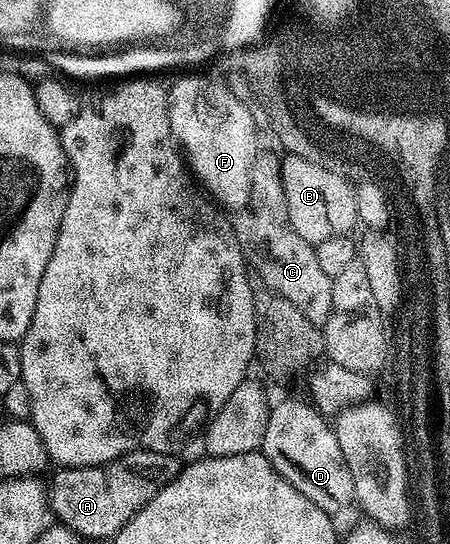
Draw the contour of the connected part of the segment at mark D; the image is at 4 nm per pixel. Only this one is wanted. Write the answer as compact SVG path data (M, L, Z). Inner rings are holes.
M280 402L277 406L275 403L269 409L260 450L281 476L291 486L298 488L302 496L306 496L306 500L318 504L318 508L336 512L339 506L353 501L352 477L338 448L336 431L329 419L315 406L304 402Z

